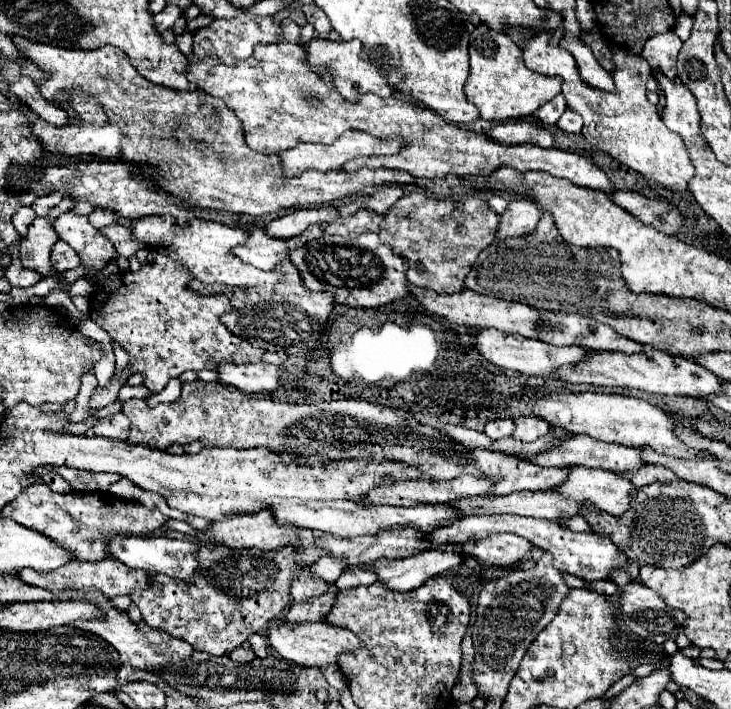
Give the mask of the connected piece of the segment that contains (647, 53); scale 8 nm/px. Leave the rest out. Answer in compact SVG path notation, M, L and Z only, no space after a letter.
M673 31L655 35L645 43L643 57L649 61L655 79L657 75L665 75L667 79L677 77L676 61L681 45L683 45L681 39Z

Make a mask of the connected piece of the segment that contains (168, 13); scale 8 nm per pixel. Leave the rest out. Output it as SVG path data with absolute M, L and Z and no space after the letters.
M169 3L161 13L157 13L157 15L153 15L153 21L155 21L155 27L157 27L157 31L165 31L165 29L171 29L173 27L173 23L183 15L185 11L181 9L181 7L177 7L177 5L173 5L173 3Z

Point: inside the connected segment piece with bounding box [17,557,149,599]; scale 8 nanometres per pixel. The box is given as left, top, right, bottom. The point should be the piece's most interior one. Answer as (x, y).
(114, 578)

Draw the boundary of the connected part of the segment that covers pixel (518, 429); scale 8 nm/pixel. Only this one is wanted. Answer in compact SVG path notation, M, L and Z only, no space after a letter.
M519 417L515 419L515 433L513 437L519 441L535 441L537 437L543 437L549 433L549 423L539 417Z

